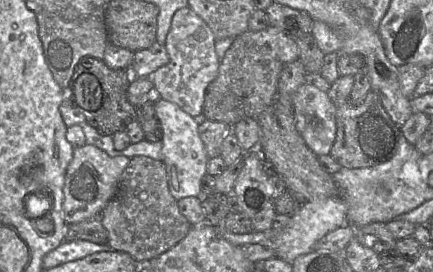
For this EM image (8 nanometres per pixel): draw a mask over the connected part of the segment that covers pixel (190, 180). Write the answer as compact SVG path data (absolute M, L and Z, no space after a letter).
M162 98L156 102L155 110L163 129L162 154L171 195L177 201L191 196L201 199L201 180L207 174L209 158L198 133L199 124L177 104Z

